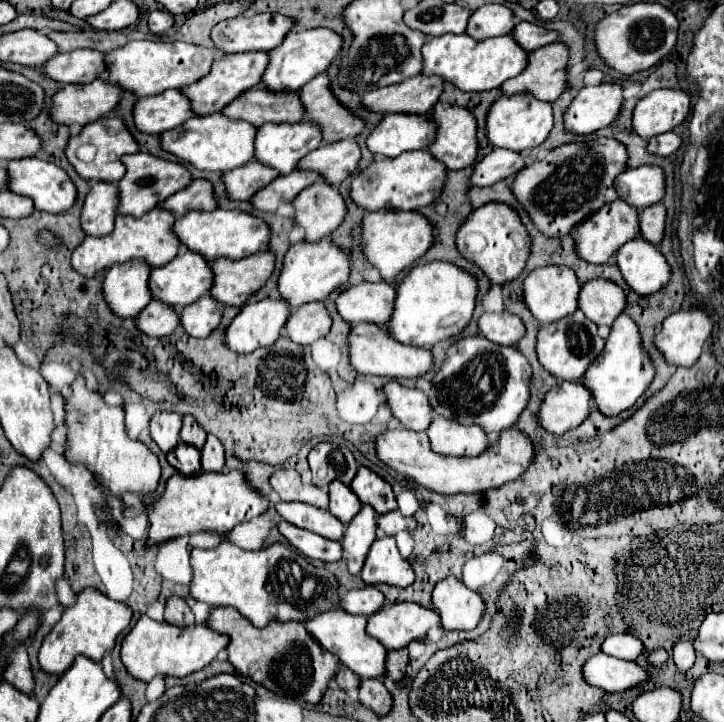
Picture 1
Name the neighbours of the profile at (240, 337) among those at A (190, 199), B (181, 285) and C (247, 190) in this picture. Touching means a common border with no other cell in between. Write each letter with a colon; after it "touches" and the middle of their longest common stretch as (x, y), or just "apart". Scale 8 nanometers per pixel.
A: apart
B: apart
C: apart

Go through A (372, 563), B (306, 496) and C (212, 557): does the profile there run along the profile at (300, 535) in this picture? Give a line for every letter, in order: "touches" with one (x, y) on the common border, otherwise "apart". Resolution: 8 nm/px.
A: apart
B: apart
C: touches (298, 551)

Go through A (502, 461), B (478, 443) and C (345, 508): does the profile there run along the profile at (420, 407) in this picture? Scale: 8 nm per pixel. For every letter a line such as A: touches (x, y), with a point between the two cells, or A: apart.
A: touches (412, 429)
B: touches (431, 422)
C: apart

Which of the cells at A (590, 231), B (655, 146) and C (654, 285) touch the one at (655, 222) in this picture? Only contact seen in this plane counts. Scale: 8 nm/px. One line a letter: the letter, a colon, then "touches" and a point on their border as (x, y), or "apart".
A: touches (638, 223)
B: apart
C: touches (648, 241)

